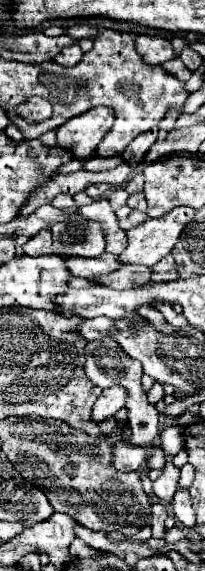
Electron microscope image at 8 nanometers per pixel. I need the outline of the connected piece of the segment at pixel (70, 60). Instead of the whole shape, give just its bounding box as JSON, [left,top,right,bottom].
[55,44,83,66]

